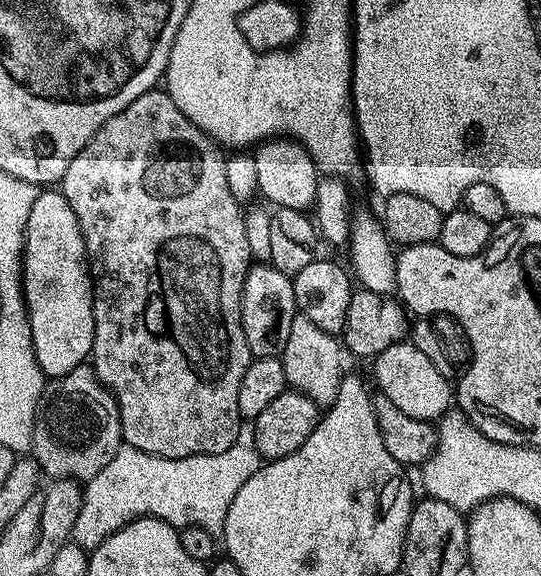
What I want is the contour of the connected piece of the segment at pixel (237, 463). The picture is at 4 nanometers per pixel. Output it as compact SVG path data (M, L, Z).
M249 422L242 423L239 438L235 438L233 445L217 454L163 458L123 446L99 474L89 477L72 537L86 550L92 550L141 516L154 516L178 530L202 528L214 538L220 537L235 494L239 494L243 482L247 482L262 463Z

